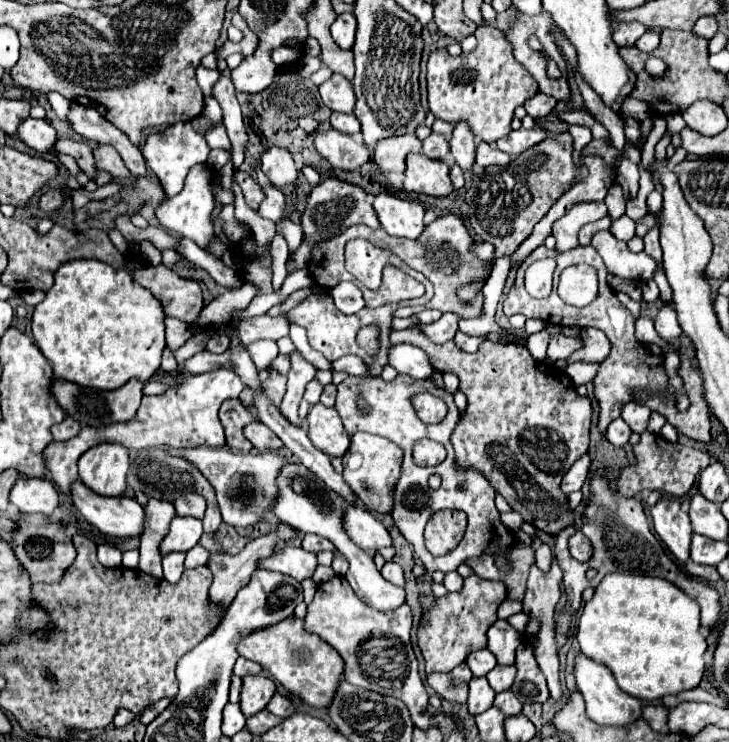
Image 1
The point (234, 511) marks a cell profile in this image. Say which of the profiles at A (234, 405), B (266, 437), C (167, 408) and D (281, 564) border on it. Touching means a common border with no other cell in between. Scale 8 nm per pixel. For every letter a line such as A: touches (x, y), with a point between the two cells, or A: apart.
A: touches (237, 451)
B: touches (265, 450)
C: touches (196, 447)
D: apart

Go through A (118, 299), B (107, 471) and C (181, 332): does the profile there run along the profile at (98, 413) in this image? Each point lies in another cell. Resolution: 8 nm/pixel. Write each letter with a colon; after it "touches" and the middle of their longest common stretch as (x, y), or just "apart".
A: touches (100, 388)
B: apart
C: apart

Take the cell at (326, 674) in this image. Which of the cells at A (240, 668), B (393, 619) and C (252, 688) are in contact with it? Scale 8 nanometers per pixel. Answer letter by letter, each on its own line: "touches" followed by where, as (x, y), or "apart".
A: touches (253, 660)
B: touches (328, 644)
C: touches (269, 675)

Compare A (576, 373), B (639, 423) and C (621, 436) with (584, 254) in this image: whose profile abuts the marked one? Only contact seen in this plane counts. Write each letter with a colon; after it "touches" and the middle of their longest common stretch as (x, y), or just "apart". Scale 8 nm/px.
A: touches (596, 372)
B: touches (636, 402)
C: touches (609, 424)

